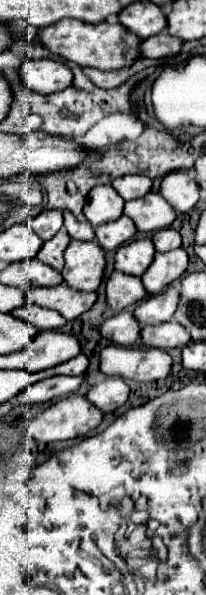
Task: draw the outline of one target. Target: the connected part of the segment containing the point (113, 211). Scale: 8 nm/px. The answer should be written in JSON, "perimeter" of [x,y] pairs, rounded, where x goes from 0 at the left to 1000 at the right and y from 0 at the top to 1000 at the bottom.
{"perimeter":[[[534,309],[456,313],[417,333],[408,363],[466,383],[485,376],[583,366],[592,350],[602,350],[602,336],[563,326],[563,319]]]}

